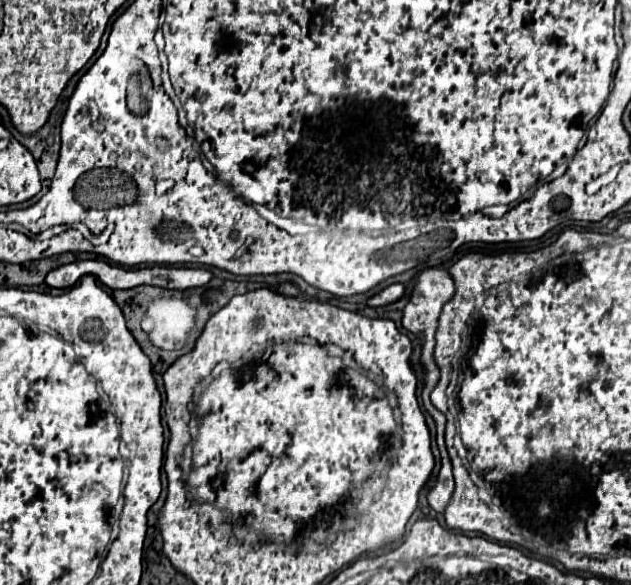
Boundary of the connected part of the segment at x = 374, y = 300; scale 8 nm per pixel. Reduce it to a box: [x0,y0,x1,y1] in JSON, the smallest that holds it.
[368,284,404,306]

